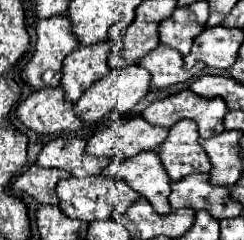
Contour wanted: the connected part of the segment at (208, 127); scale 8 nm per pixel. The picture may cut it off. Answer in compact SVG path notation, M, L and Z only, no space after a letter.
M182 90L168 98L152 102L142 112L142 118L162 128L172 128L178 120L190 118L198 124L200 138L210 138L224 130L222 118L226 112L226 104L220 98L198 98L196 94L190 94L190 90Z

